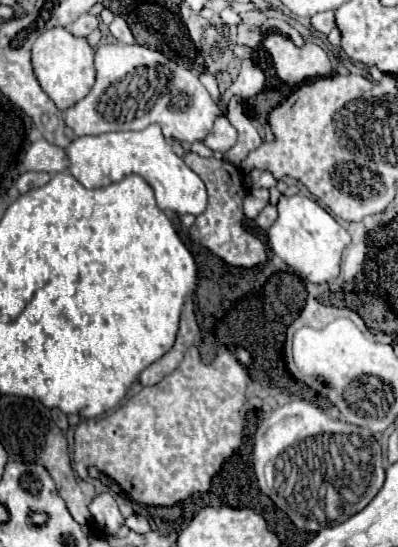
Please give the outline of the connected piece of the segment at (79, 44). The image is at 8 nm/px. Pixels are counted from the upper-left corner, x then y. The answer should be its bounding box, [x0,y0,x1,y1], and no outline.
[32,26,94,110]

